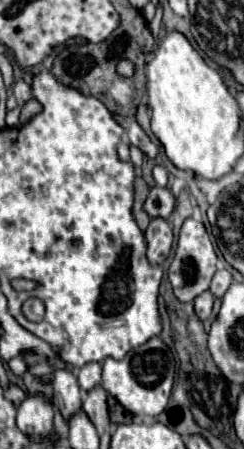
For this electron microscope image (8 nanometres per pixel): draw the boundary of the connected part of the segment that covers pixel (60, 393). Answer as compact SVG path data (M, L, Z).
M59 369L55 371L55 381L53 381L53 391L55 391L55 407L61 411L61 415L69 421L75 413L81 409L81 389L71 371Z

